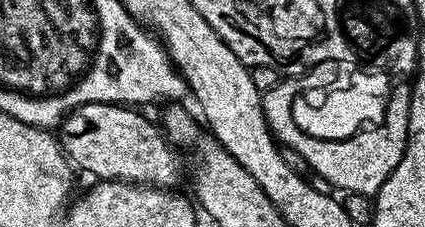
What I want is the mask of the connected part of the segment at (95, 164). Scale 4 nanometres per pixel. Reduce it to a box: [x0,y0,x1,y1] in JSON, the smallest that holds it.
[58,103,180,189]

